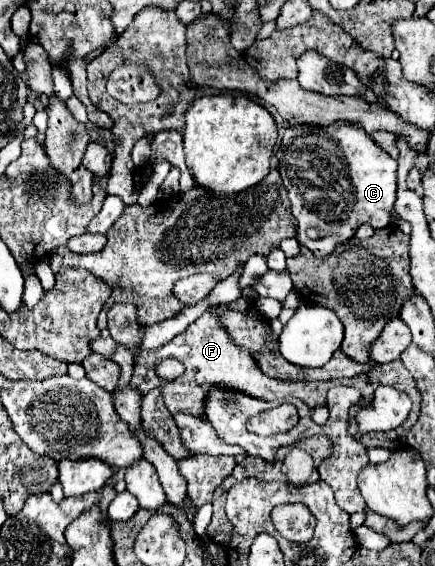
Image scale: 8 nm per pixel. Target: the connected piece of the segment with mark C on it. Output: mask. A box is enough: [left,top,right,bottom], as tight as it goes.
[276,122,398,258]

